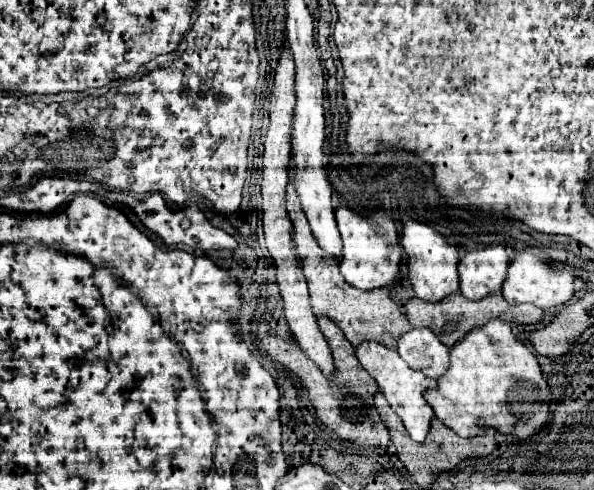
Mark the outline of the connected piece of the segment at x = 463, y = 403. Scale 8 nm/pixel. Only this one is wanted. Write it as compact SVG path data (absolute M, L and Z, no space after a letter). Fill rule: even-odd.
M491 319L481 327L471 329L461 341L455 343L455 347L449 347L449 367L447 371L437 379L437 389L425 391L425 401L433 407L435 417L439 417L449 429L453 429L461 437L473 437L481 435L485 427L499 429L501 433L509 433L517 439L527 439L535 433L543 423L529 423L529 421L517 421L517 417L511 413L511 403L543 403L549 401L549 385L545 377L541 375L539 363L535 355L513 335L511 325L503 319ZM515 431L527 433L525 437L515 435Z

